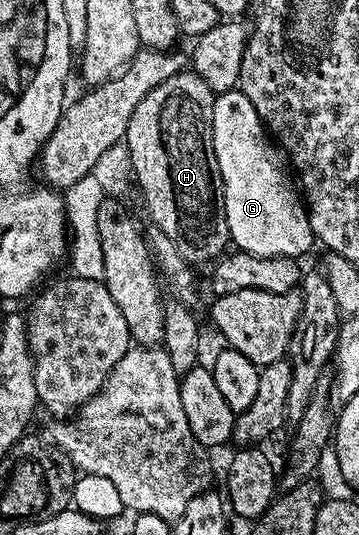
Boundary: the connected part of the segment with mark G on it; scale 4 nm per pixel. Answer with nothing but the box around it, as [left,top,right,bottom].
[212,88,314,259]

